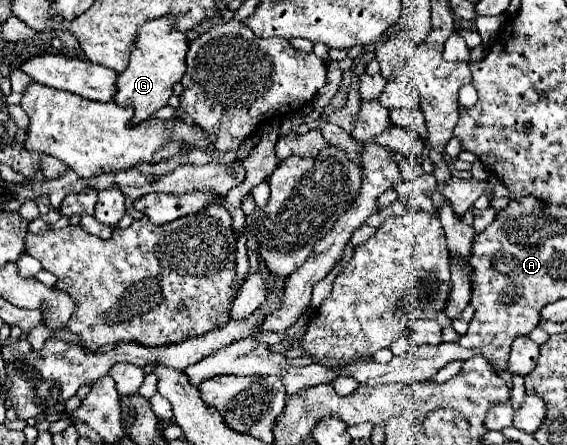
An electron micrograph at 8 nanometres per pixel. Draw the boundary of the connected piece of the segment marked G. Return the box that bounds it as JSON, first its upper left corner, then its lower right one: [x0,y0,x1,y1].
[114,17,188,125]

